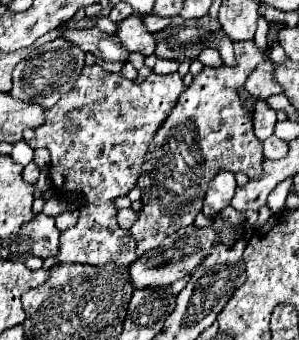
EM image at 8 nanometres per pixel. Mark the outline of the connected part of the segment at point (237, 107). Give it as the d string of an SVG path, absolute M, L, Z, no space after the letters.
M245 41L235 43L235 55L237 67L205 67L195 77L193 85L181 93L173 113L167 117L165 125L161 125L153 145L149 147L149 153L145 155L143 175L137 183L145 205L139 213L139 219L129 229L133 239L137 239L139 257L161 245L161 241L173 235L177 229L195 221L195 215L201 211L209 181L215 173L243 171L251 179L259 177L261 173L263 145L253 133L251 117L243 109L237 89L245 85L245 79L255 65L265 61L265 53L253 41Z

